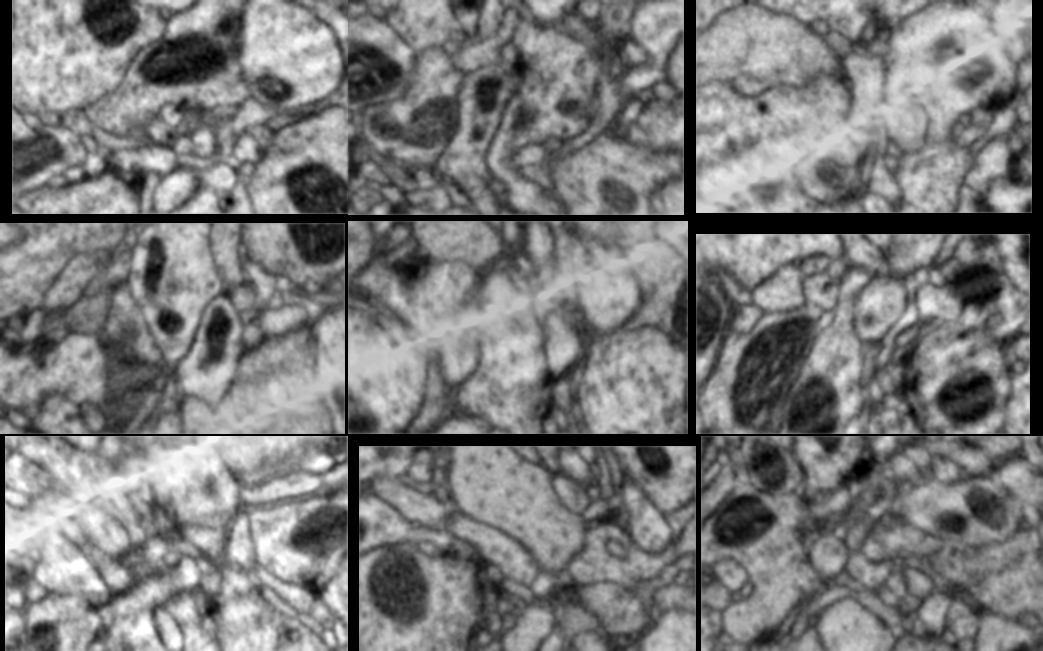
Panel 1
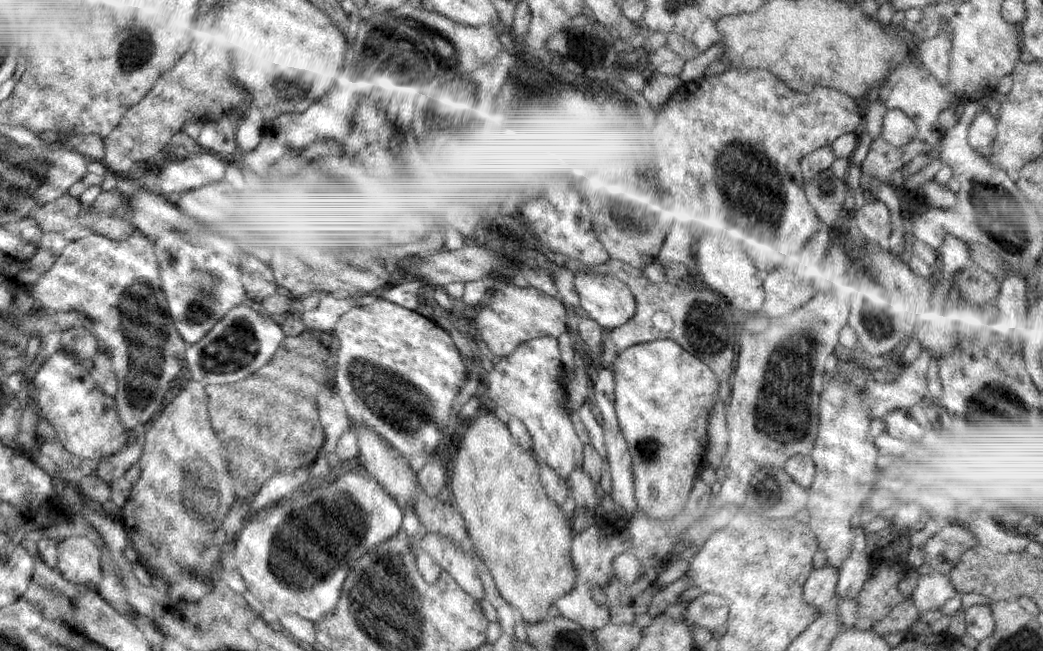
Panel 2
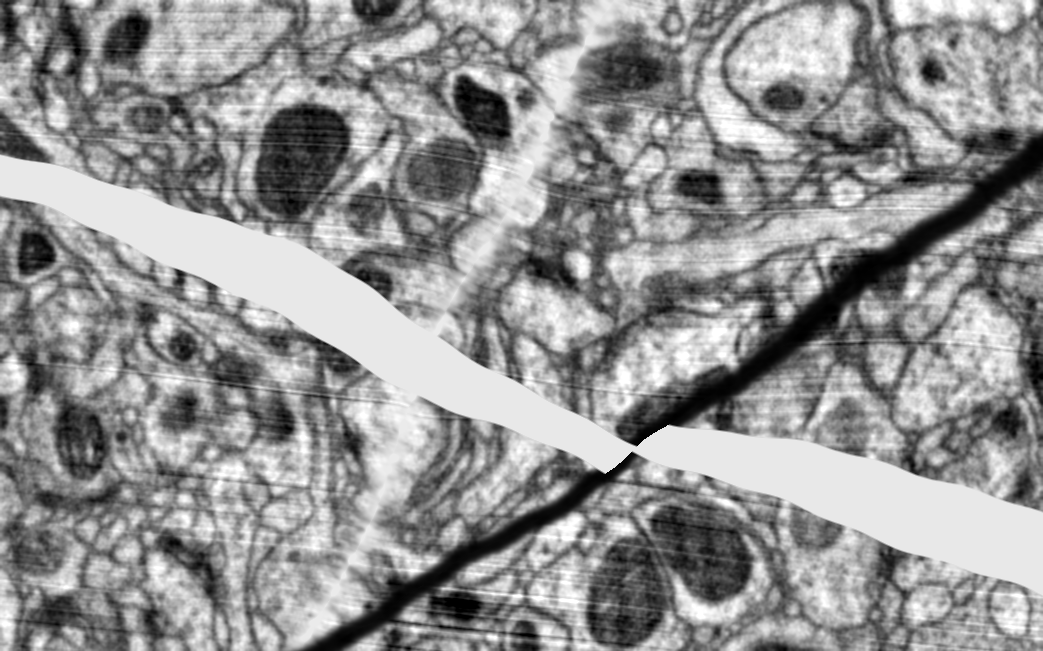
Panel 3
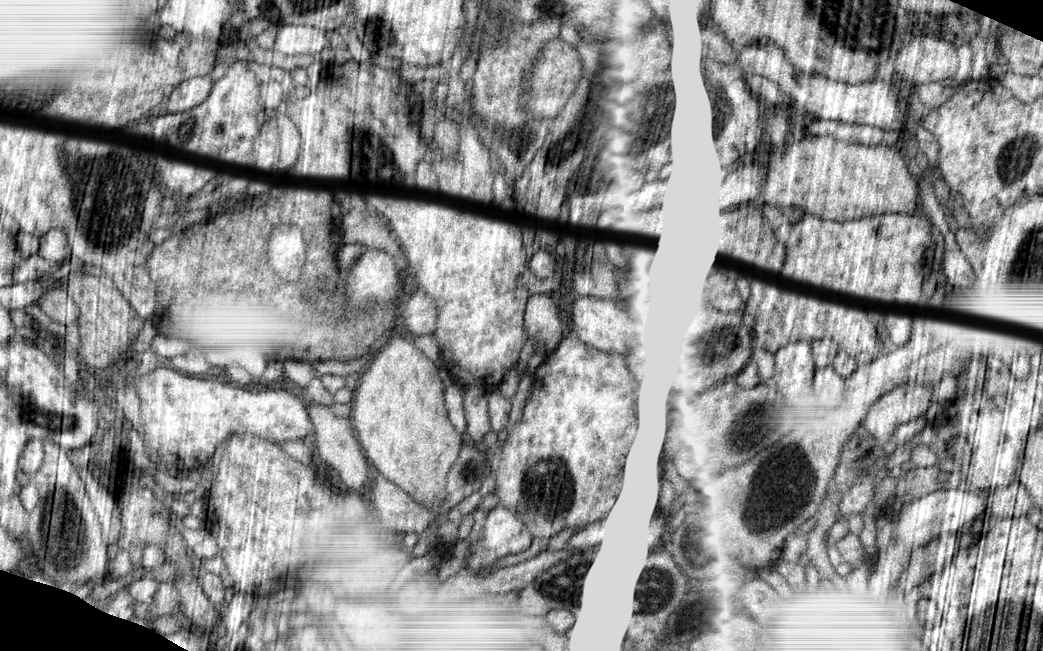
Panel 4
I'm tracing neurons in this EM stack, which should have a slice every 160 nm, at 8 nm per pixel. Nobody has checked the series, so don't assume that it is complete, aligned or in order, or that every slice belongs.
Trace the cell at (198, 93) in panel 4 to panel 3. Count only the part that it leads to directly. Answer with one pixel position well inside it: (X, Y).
(845, 193)

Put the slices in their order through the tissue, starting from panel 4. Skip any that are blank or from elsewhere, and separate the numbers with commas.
4, 1, 2, 3

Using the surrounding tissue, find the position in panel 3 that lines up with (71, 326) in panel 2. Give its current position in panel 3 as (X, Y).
(967, 272)

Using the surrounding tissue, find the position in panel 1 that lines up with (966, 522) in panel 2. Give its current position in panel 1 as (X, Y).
(957, 513)

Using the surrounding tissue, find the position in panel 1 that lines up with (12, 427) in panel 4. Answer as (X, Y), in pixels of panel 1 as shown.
(143, 614)

